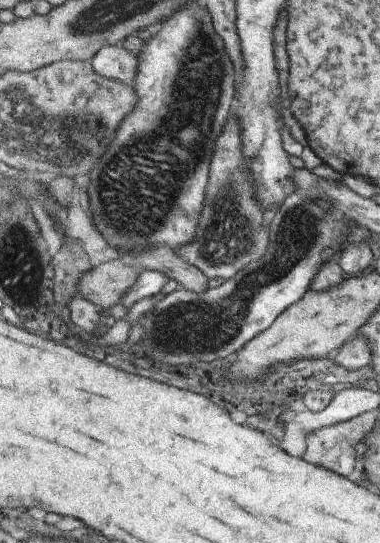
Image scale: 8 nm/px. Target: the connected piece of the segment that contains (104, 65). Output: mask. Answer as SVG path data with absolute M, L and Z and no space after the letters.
M122 44L102 47L90 63L93 65L93 71L106 78L135 85L137 83L140 57L125 49Z

